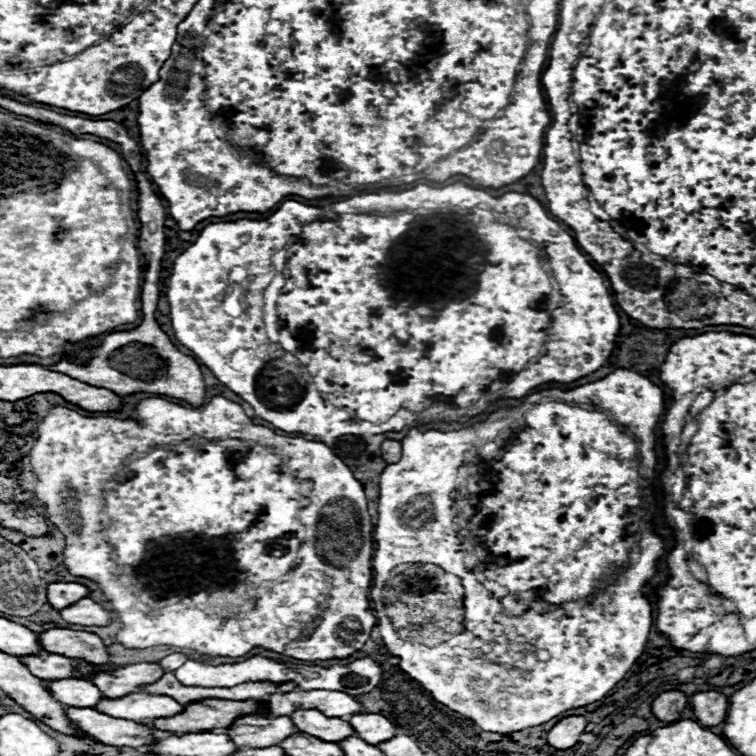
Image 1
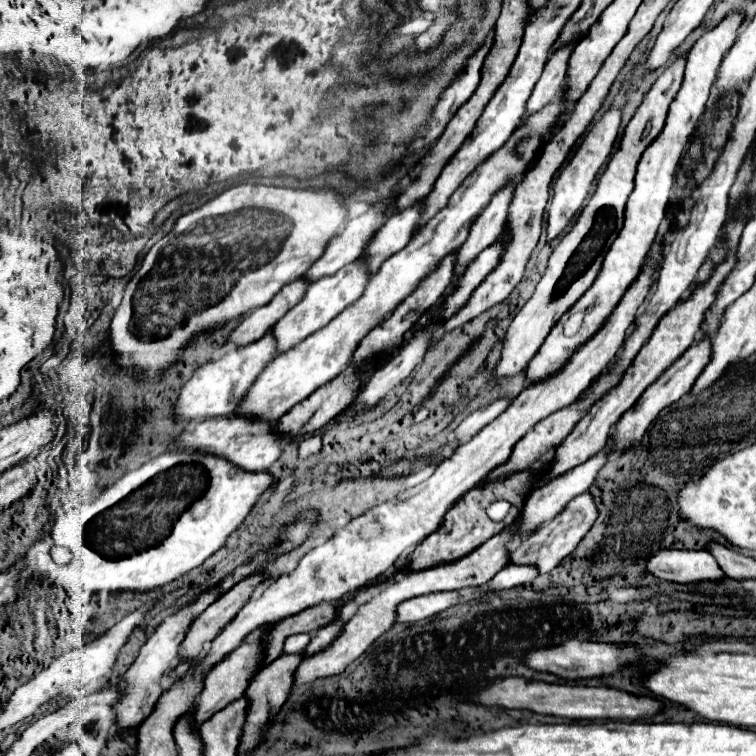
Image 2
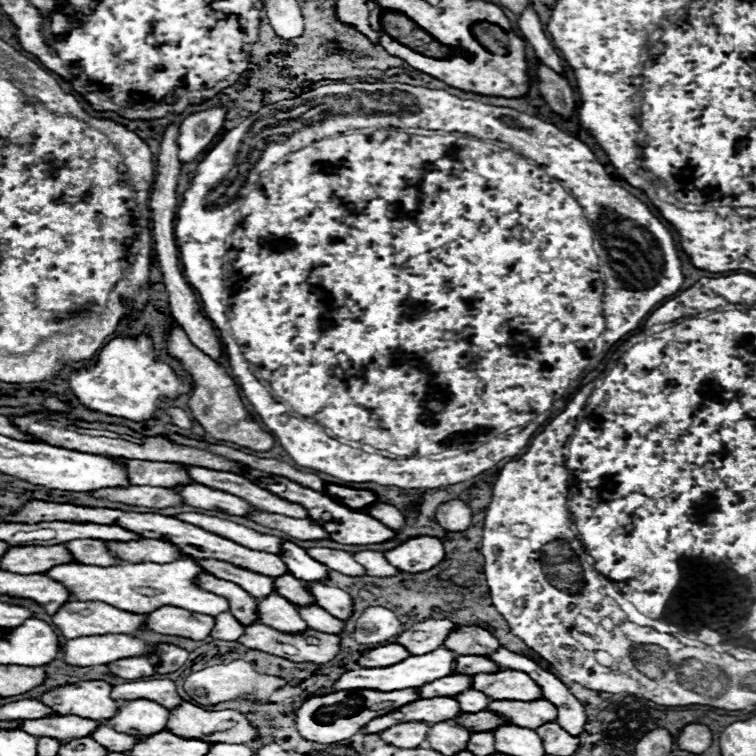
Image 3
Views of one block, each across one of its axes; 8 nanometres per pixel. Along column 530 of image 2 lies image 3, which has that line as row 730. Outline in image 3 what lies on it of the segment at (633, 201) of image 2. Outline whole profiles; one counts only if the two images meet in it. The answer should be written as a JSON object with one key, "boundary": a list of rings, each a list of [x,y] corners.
{"boundary":[[[420,698],[414,702],[408,702],[396,710],[392,710],[390,714],[384,714],[376,720],[370,720],[360,734],[378,734],[394,724],[402,724],[402,722],[426,722],[426,724],[434,724],[440,720],[452,720],[460,714],[458,702],[454,698]]]}

